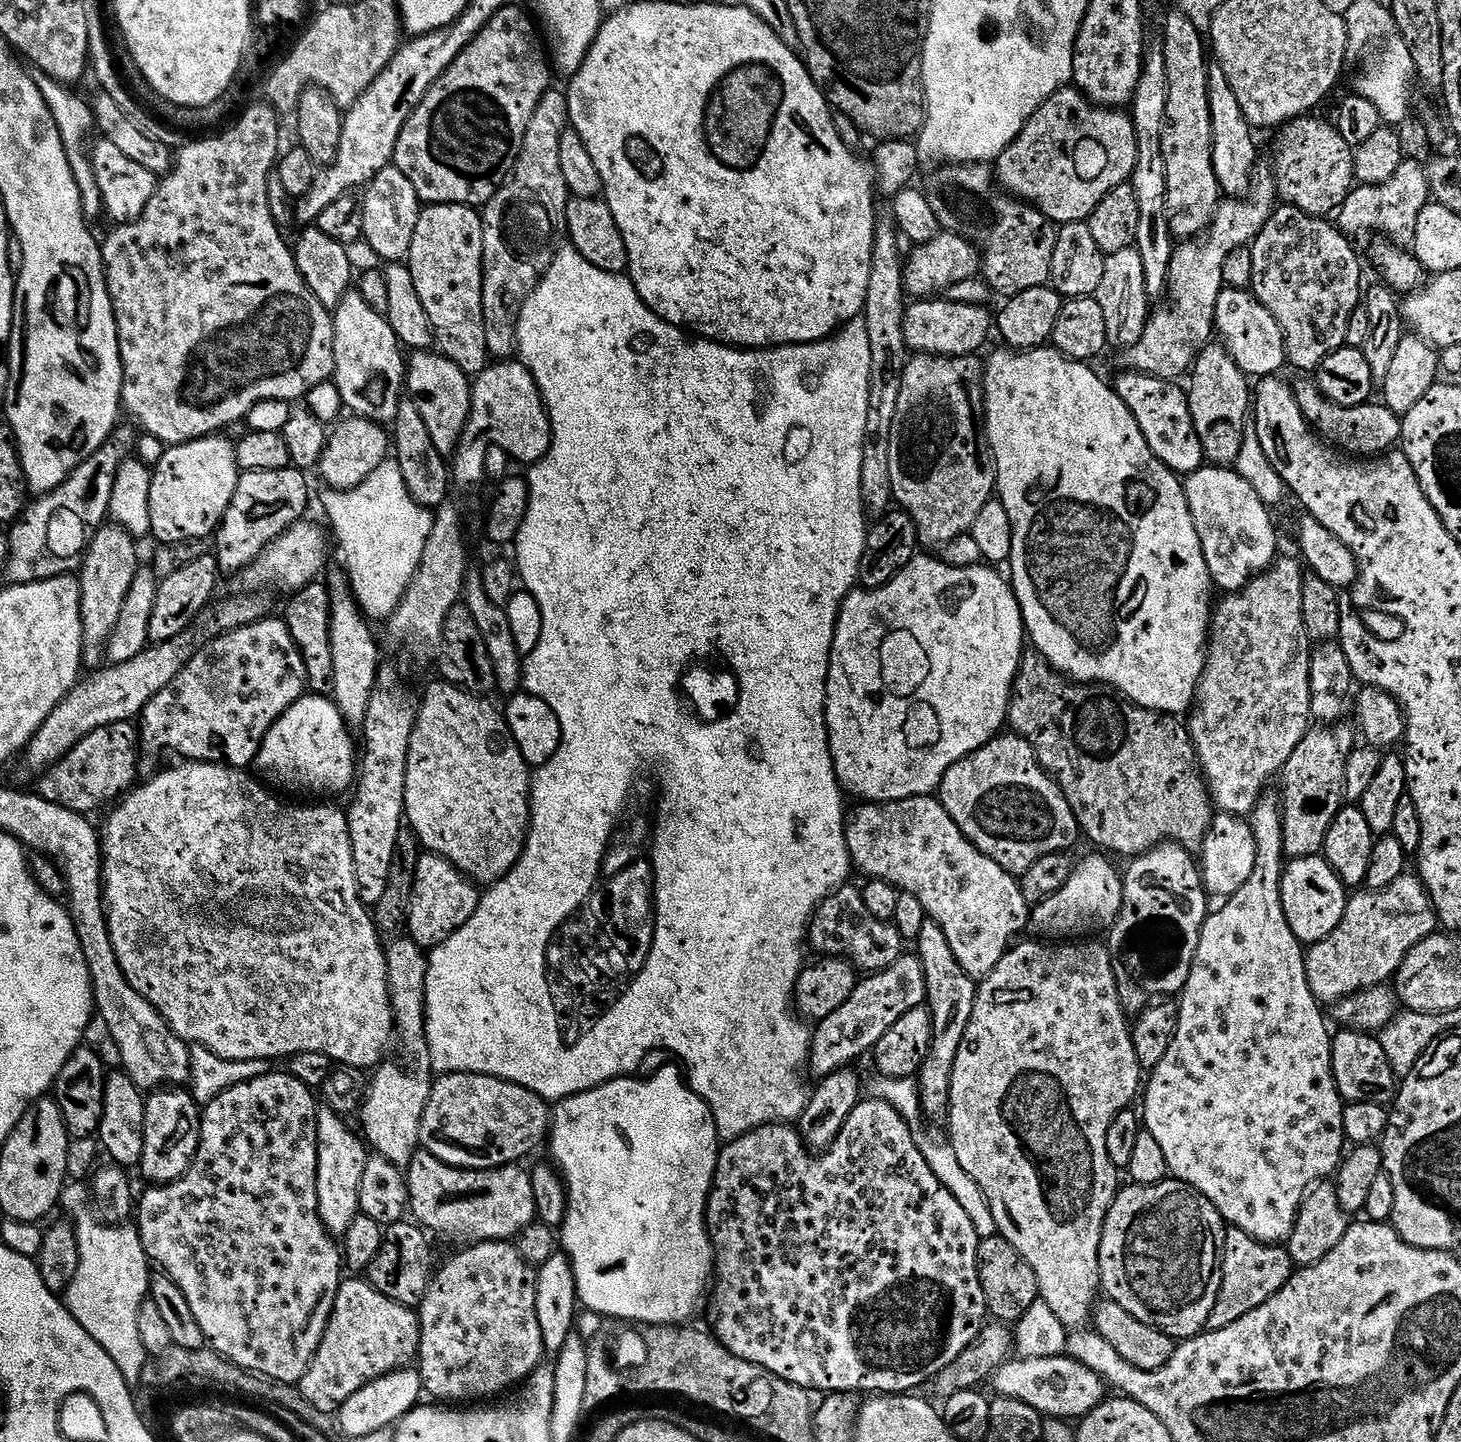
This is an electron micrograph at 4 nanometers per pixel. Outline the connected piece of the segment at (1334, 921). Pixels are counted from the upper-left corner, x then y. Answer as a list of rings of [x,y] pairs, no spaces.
[[[1323,855],[1289,859],[1280,879],[1280,897],[1290,930],[1301,945],[1311,946],[1326,939],[1342,922],[1342,914],[1348,905],[1349,893],[1335,870]]]

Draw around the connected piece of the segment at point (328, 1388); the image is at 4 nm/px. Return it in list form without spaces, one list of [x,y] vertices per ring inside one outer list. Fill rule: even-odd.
[[[364,1278],[346,1279],[335,1289],[336,1300],[331,1301],[332,1314],[324,1327],[324,1337],[318,1346],[315,1358],[307,1374],[297,1384],[302,1395],[319,1408],[327,1407],[327,1402],[341,1404],[356,1394],[362,1387],[390,1372],[390,1366],[398,1360],[409,1361],[420,1351],[420,1322],[415,1311],[412,1312],[404,1304],[391,1300],[384,1292],[379,1292],[372,1284],[360,1280]]]

